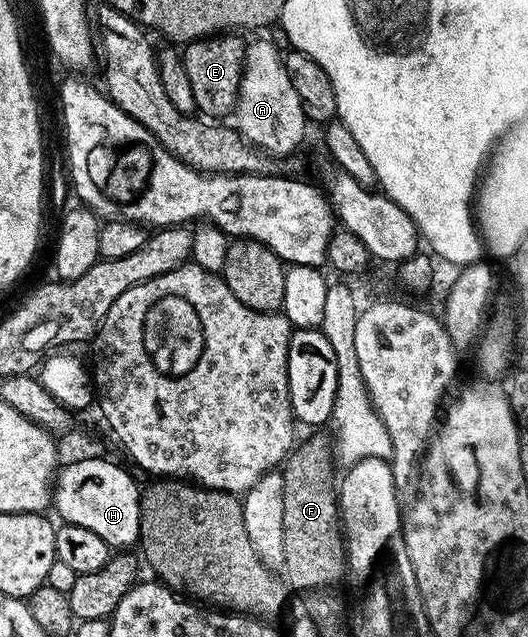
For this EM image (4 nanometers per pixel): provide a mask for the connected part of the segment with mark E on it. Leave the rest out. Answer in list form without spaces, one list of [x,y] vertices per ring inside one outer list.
[[[225,31],[214,37],[204,37],[200,41],[190,41],[183,46],[182,64],[190,78],[190,87],[194,91],[196,108],[201,114],[212,119],[224,119],[236,107],[236,93],[240,89],[240,74],[244,71],[246,41],[243,36]]]

